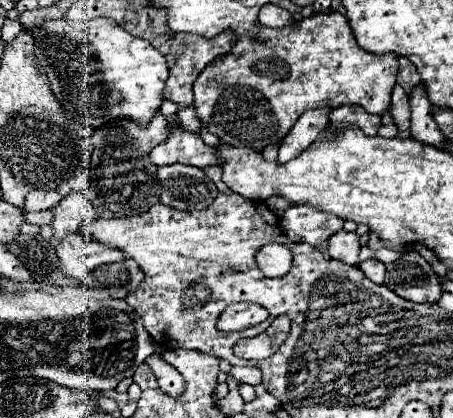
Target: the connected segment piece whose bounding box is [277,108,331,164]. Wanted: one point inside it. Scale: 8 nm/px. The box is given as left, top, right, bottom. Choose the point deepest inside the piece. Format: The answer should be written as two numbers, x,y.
307,129

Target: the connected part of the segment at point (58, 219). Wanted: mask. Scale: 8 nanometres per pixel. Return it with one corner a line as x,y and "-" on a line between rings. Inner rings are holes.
71,192
69,196
65,196
57,206
55,206
55,218
53,218
53,248
61,242
63,236
67,236
69,232
77,230
79,226
87,226
93,220
97,220
99,216
95,214
93,206
89,204
89,200
85,198
85,194
81,192

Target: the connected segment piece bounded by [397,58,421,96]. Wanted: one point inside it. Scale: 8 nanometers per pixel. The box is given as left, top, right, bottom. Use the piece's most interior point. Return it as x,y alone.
407,77

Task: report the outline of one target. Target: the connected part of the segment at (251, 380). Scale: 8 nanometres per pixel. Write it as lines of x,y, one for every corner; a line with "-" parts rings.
233,366
231,370
231,376
243,384
251,384
251,386
257,386
261,384
261,370
257,366

